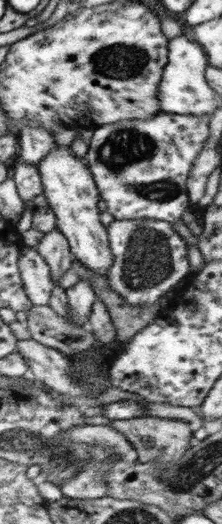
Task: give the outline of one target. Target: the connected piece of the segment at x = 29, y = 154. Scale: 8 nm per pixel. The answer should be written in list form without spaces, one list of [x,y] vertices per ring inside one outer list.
[[[22,122],[18,137],[20,142],[18,158],[22,158],[24,162],[36,167],[40,160],[56,146],[54,137],[48,130],[36,125],[30,126],[28,122]]]

